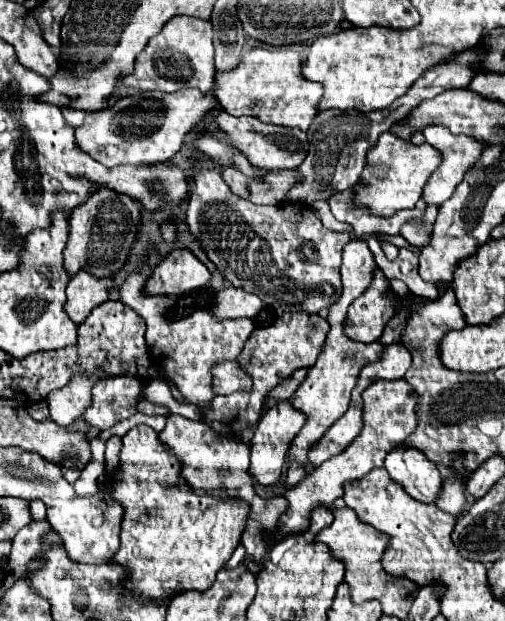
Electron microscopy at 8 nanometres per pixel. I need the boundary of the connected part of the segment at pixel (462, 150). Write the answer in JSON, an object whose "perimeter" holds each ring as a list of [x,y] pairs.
{"perimeter":[[[427,126],[425,130],[423,130],[423,134],[425,134],[425,138],[427,138],[427,142],[433,146],[433,148],[437,148],[439,152],[441,152],[441,164],[439,164],[439,168],[429,176],[429,182],[425,184],[425,190],[423,190],[423,200],[425,200],[425,204],[443,204],[453,192],[455,192],[455,188],[457,188],[457,184],[461,182],[461,178],[465,176],[465,172],[477,162],[477,158],[481,156],[481,152],[483,152],[483,144],[481,142],[477,142],[477,140],[473,140],[473,138],[467,138],[467,136],[455,136],[455,134],[451,134],[445,126]]]}

